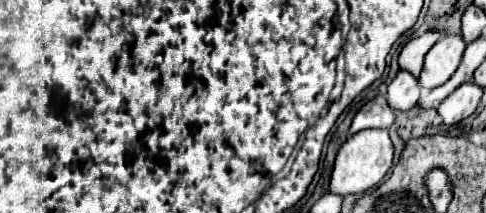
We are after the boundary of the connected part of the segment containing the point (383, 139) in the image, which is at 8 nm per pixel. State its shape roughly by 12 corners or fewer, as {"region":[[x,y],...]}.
{"region":[[360,130],[334,160],[330,190],[360,194],[390,170],[388,130]]}

